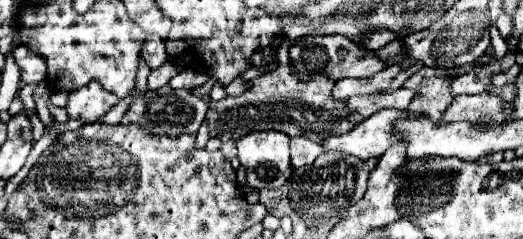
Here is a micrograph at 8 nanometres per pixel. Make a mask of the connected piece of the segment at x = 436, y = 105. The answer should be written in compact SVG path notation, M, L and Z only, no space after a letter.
M422 68L404 86L416 90L416 98L408 106L410 112L422 112L426 118L440 120L442 112L452 104L452 68Z

